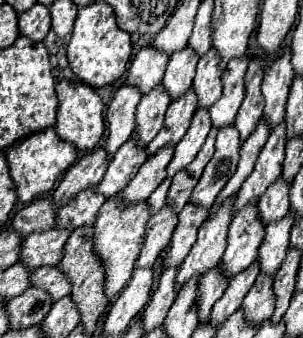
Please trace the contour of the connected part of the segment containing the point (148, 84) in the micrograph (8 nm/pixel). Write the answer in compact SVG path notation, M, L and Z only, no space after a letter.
M148 45L142 47L136 57L132 59L130 65L130 73L128 73L128 81L136 85L142 93L148 93L152 87L156 87L166 71L166 65L170 61L170 55L164 51L158 51L156 47Z

